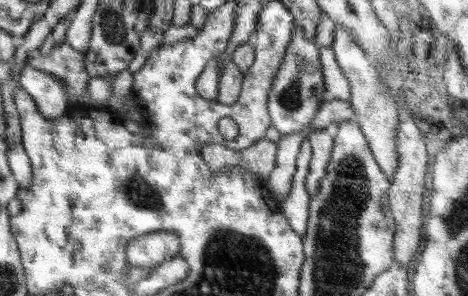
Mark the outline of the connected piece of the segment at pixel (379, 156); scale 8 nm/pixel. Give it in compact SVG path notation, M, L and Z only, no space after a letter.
M335 25L334 34L330 48L334 50L339 67L348 79L351 92L349 103L356 116L355 121L365 136L374 160L378 163L384 176L392 182L393 176L397 174L399 163L395 135L399 123L397 102L387 91L387 86L381 81L381 76L368 54L351 40L350 33L342 26Z

